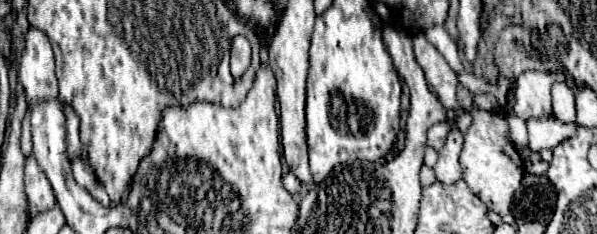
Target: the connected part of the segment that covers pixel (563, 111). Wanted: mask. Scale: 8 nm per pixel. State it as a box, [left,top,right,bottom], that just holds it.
[552,83,576,125]

